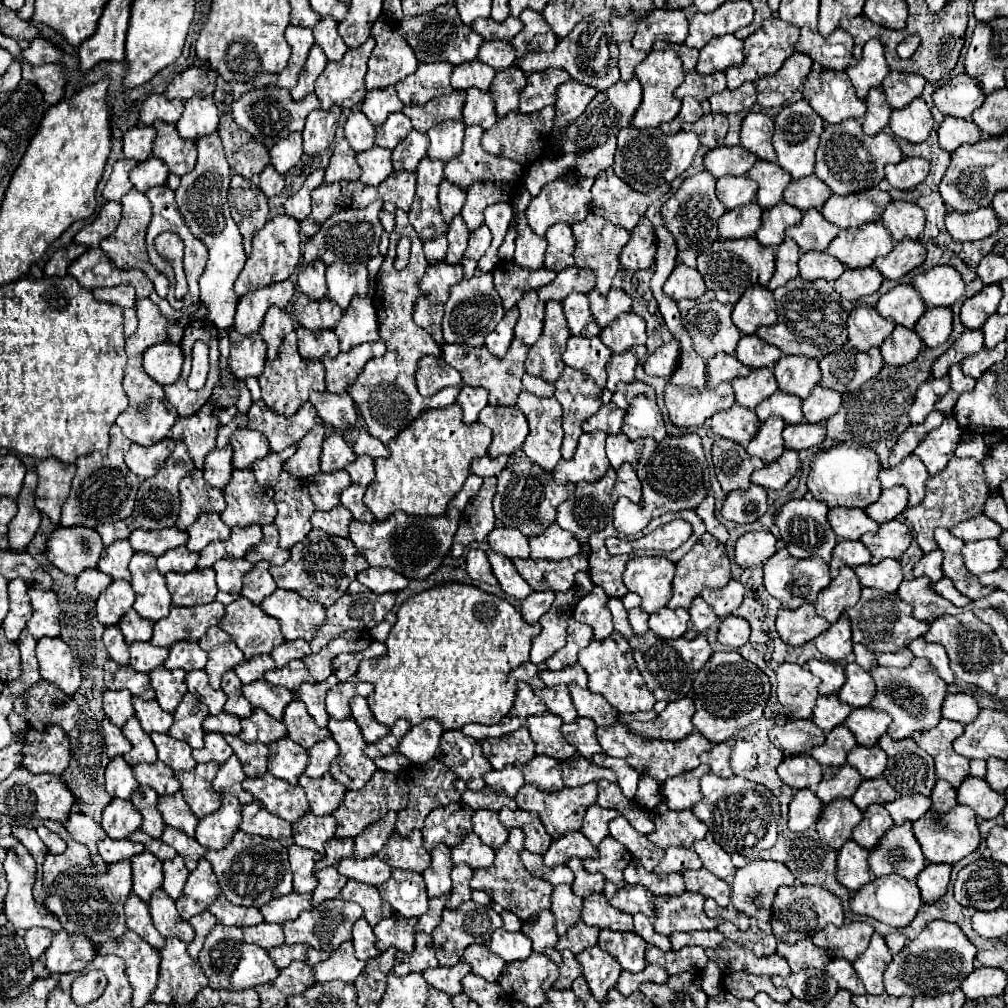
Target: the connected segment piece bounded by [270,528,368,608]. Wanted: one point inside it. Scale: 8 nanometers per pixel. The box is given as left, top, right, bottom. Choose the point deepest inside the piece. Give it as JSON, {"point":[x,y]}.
{"point":[321,567]}

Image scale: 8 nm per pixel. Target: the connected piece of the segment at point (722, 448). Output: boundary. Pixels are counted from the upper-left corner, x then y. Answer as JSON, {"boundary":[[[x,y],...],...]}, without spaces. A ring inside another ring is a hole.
{"boundary":[[[718,438],[712,446],[712,460],[716,466],[716,478],[724,492],[748,490],[750,474],[764,466],[760,458],[750,456],[740,444]]]}

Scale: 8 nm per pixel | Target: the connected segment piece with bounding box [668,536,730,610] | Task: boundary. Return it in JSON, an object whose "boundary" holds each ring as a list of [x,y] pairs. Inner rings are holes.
{"boundary":[[[712,536],[704,538],[700,544],[694,546],[678,564],[676,564],[676,574],[672,580],[672,598],[668,602],[670,608],[690,608],[690,602],[702,592],[704,586],[708,588],[722,588],[730,582],[730,560],[726,556],[726,550],[722,544],[718,544]]]}

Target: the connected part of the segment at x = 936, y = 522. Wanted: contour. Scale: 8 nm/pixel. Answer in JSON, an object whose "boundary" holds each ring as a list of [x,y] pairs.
{"boundary":[[[954,456],[942,472],[938,472],[926,480],[924,500],[918,506],[908,506],[902,514],[912,524],[922,552],[932,552],[936,548],[934,528],[942,526],[942,528],[950,530],[954,524],[960,524],[966,518],[974,518],[978,514],[982,514],[982,506],[984,506],[988,494],[990,494],[990,490],[986,486],[986,478],[984,478],[984,470],[982,470],[980,462],[974,462],[974,458],[956,458]]]}

